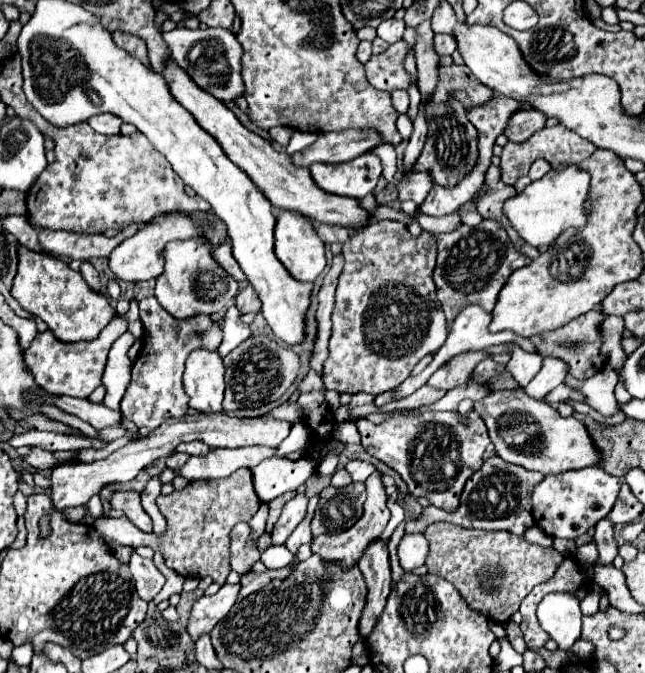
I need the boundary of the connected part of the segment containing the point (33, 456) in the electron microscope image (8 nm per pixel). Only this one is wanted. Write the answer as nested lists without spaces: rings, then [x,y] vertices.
[[[31,447],[31,451],[23,457],[23,461],[25,461],[27,465],[31,465],[33,469],[45,471],[45,469],[53,469],[53,467],[57,467],[57,465],[61,465],[61,463],[73,463],[75,457],[73,457],[73,459],[59,459],[59,461],[57,461],[51,451],[45,451],[45,449],[41,449],[41,447]]]

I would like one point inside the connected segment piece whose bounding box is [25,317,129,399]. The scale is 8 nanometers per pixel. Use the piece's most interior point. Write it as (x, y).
(75, 369)

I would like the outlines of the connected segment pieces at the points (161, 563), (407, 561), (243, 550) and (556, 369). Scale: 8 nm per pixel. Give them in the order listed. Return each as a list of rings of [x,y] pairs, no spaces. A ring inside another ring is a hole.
[[[155,551],[155,565],[157,565],[157,569],[159,569],[159,571],[165,575],[165,579],[167,579],[165,587],[161,589],[161,593],[153,599],[153,601],[155,601],[155,605],[159,605],[161,601],[169,599],[173,593],[181,593],[181,587],[183,587],[185,577],[183,577],[183,575],[179,575],[179,573],[175,573],[173,569],[169,569],[169,567],[165,565],[165,559],[163,559],[163,555],[161,555],[159,551]]]
[[[411,533],[405,535],[397,547],[397,557],[399,557],[399,565],[405,571],[413,571],[415,567],[421,567],[427,559],[427,551],[429,551],[429,541],[425,539],[423,533]]]
[[[239,523],[231,531],[231,569],[237,571],[239,575],[247,575],[261,555],[255,547],[247,547],[247,535],[249,535],[247,523]]]
[[[543,359],[543,369],[531,379],[531,383],[525,387],[525,393],[533,399],[543,399],[551,389],[563,383],[567,375],[567,365],[559,359]]]

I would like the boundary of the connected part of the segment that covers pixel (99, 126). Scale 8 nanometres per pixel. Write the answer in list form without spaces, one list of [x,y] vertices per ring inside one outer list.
[[[95,115],[89,119],[89,125],[103,135],[119,135],[121,119],[115,115]]]

